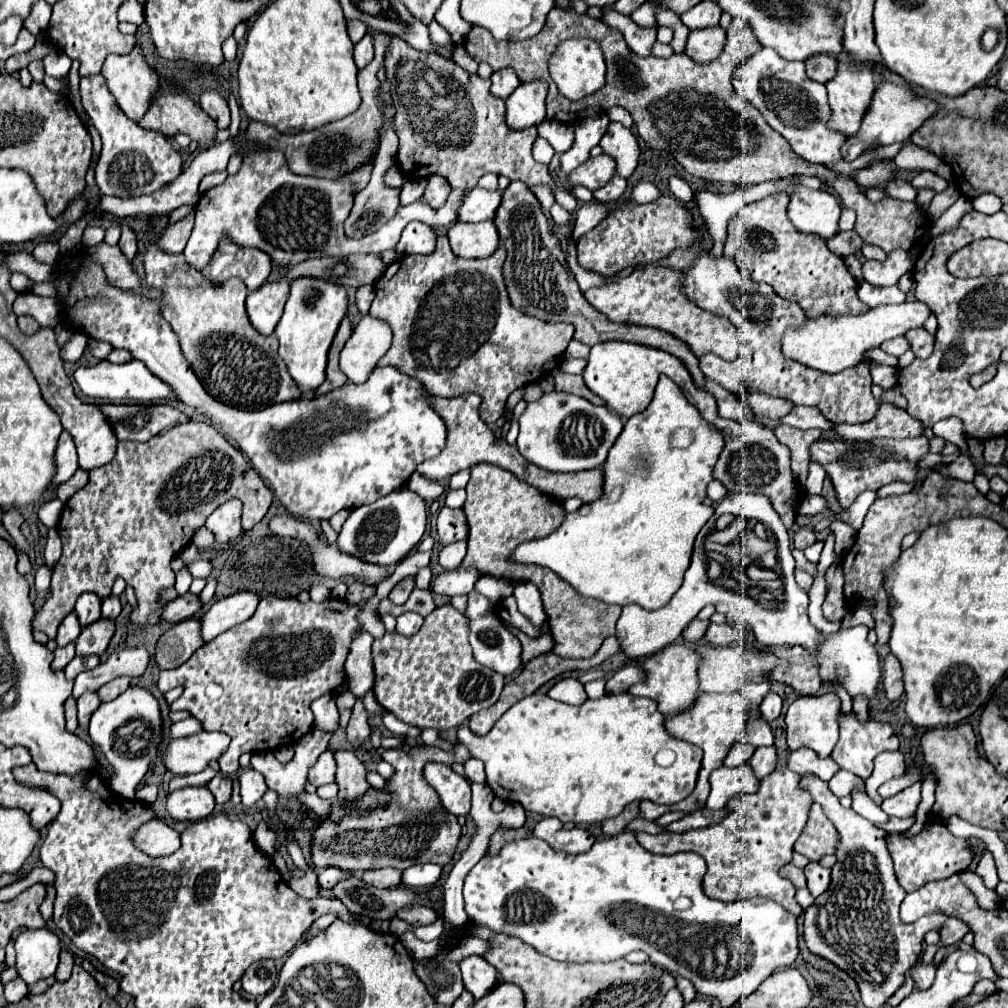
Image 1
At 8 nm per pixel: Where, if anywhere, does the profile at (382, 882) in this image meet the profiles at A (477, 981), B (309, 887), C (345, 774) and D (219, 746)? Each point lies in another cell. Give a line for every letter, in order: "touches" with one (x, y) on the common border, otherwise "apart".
A: apart
B: apart
C: apart
D: apart

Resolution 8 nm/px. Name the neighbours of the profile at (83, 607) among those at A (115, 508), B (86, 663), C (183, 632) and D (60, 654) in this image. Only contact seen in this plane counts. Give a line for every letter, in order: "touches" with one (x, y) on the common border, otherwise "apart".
A: touches (85, 592)
B: apart
C: apart
D: apart

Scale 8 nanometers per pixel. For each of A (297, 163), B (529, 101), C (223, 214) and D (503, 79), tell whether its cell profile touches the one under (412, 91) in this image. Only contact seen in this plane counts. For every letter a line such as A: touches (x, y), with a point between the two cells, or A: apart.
A: touches (386, 51)
B: touches (507, 123)
C: touches (461, 187)
D: touches (492, 92)

